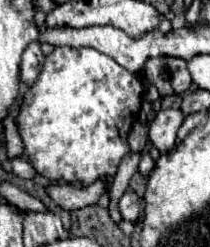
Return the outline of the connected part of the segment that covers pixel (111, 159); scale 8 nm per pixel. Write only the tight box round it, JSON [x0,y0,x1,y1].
[18,47,146,189]

